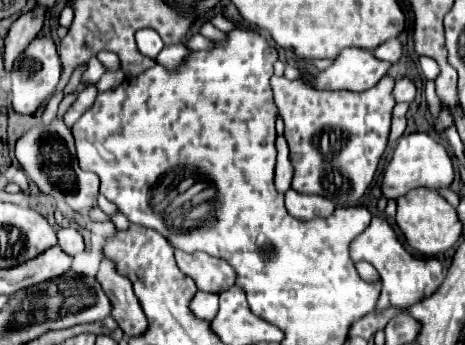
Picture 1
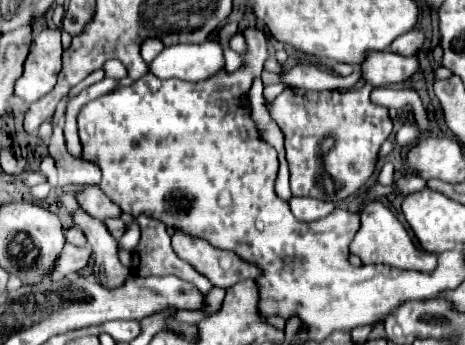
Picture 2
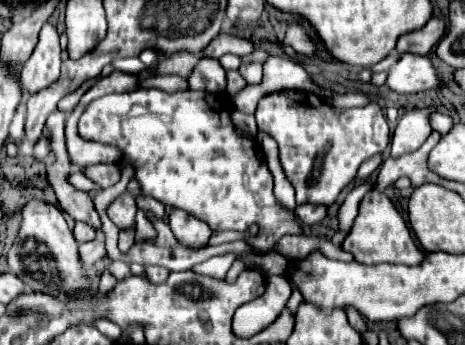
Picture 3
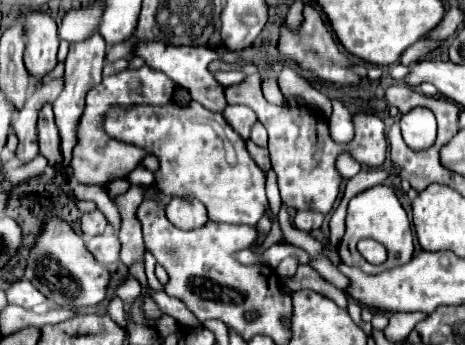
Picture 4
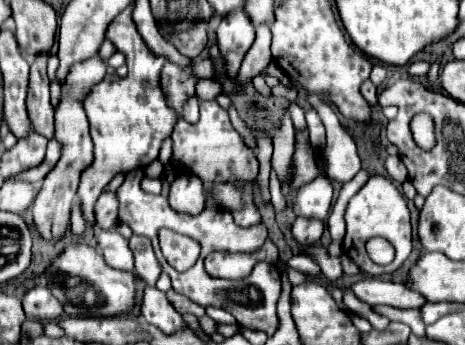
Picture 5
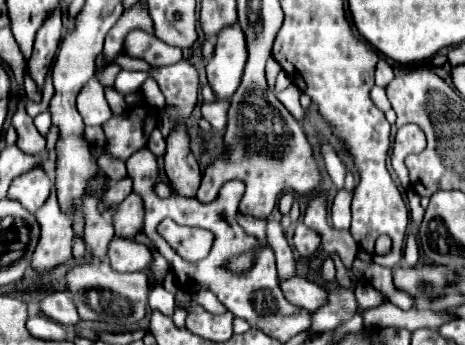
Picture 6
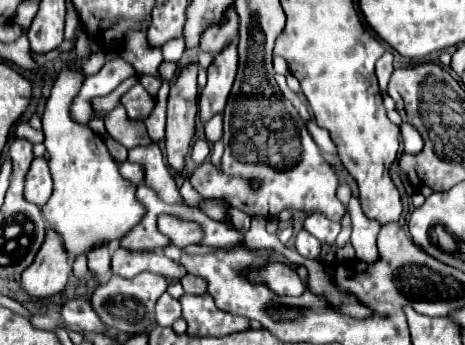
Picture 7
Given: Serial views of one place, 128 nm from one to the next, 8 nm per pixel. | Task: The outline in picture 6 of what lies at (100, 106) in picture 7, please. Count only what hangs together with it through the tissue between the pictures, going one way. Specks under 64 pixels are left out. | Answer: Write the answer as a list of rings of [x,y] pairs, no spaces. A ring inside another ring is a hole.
[[[122,70],[116,76],[115,89],[122,92],[122,94],[130,94],[130,92],[135,92],[138,88],[141,88],[142,82],[145,82],[146,78],[149,78],[149,76],[144,72],[137,71],[135,74],[130,74]]]

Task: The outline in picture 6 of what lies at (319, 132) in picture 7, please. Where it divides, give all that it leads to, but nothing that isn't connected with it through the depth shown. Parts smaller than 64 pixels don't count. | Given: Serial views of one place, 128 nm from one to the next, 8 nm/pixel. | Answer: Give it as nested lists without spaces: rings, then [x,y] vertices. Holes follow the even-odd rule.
[[[291,84],[284,91],[277,94],[277,99],[287,108],[287,110],[298,120],[301,121],[305,117],[304,109],[302,108],[299,98],[301,92]]]

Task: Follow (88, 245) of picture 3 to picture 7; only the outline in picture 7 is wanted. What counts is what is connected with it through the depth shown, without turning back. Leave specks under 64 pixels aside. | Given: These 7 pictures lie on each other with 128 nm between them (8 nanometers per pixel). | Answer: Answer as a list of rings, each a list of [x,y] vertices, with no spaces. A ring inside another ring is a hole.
[[[116,246],[112,250],[112,272],[122,278],[134,278],[140,272],[154,272],[170,280],[180,280],[186,274],[186,268],[154,250],[128,250]]]

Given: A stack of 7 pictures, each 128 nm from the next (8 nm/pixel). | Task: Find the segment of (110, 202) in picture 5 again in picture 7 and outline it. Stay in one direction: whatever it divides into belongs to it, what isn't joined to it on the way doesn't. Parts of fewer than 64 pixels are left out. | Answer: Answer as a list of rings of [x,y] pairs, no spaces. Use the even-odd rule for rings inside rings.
[[[124,162],[124,164],[120,166],[120,174],[124,176],[124,180],[128,180],[130,184],[136,184],[136,186],[144,180],[144,172],[142,172],[142,168],[140,168],[138,164]]]

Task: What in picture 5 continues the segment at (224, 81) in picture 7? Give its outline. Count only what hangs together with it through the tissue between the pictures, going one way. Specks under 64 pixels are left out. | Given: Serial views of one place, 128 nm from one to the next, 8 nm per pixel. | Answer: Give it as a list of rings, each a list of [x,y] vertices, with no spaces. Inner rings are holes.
[[[244,6],[228,12],[228,16],[224,16],[216,32],[218,32],[218,48],[226,62],[226,70],[230,76],[234,76],[242,64],[246,50],[254,42],[254,24],[252,20],[248,20]]]

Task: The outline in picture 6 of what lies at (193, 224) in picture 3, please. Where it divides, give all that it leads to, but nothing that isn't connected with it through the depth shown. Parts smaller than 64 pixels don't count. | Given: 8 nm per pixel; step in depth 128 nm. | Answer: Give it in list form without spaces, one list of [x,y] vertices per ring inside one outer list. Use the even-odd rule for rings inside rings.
[[[180,124],[166,140],[164,170],[176,194],[184,198],[196,198],[196,192],[202,182],[202,172],[194,154],[190,152],[184,124]]]

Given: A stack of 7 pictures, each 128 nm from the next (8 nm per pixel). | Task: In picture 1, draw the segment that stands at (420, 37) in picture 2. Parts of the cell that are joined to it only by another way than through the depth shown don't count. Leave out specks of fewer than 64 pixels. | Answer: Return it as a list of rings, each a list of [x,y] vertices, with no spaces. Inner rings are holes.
[[[396,38],[380,44],[374,52],[372,52],[378,60],[388,60],[388,62],[396,62],[402,54],[402,48],[400,48],[400,42]]]

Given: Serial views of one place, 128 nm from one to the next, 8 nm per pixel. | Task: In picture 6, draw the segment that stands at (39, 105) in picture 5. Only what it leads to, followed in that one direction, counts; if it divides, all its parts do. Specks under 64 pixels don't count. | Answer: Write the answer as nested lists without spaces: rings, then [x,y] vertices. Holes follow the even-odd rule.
[[[52,12],[48,16],[48,20],[42,24],[42,28],[38,30],[36,42],[34,42],[34,52],[28,60],[28,74],[34,80],[34,84],[38,86],[38,90],[44,88],[44,78],[56,56],[60,38],[62,38],[62,20],[60,20],[58,12]]]

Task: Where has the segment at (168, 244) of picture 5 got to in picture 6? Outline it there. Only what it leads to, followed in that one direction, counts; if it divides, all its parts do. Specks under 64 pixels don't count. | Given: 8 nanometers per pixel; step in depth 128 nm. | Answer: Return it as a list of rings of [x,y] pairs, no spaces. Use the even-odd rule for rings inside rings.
[[[174,220],[162,222],[162,238],[178,252],[178,256],[186,262],[202,260],[212,246],[214,236],[202,228],[178,226]]]

